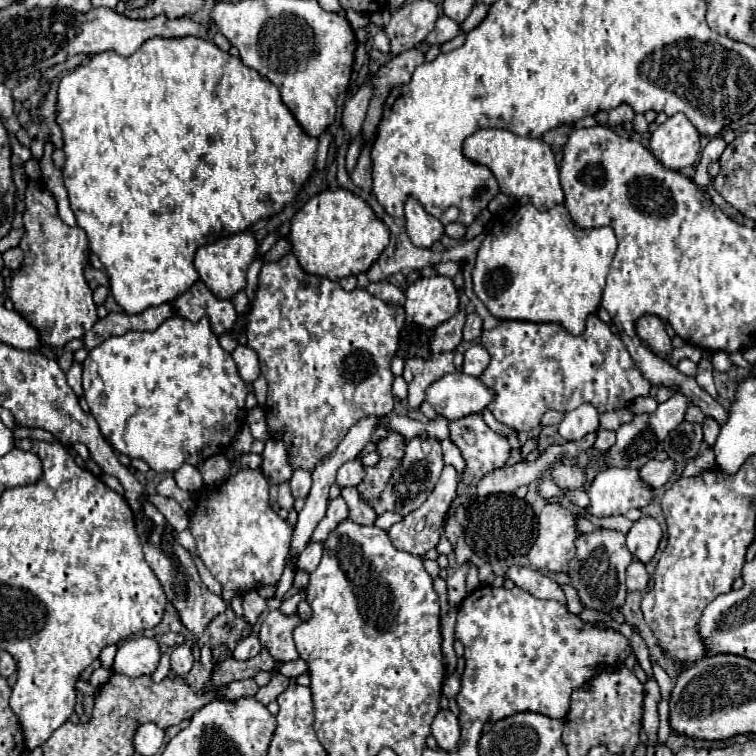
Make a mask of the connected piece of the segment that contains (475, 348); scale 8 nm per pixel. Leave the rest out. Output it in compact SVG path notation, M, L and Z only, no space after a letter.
M473 344L467 352L465 352L465 360L463 360L463 372L469 376L479 376L487 364L489 364L491 356L487 354L487 350L479 344Z

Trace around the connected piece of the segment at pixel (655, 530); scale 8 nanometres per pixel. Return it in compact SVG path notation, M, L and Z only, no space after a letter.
M643 516L637 522L633 522L631 530L627 532L627 548L637 560L647 564L657 552L661 534L663 532L659 522L651 516Z

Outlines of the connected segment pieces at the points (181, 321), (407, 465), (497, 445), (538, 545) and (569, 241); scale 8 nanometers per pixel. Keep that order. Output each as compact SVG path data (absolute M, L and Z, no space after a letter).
M173 316L153 332L127 332L107 338L83 362L83 390L103 438L125 456L145 460L155 472L177 472L183 462L199 466L203 460L225 452L247 414L247 386L239 378L231 354L219 346L207 316L199 322Z
M411 438L407 442L405 458L403 458L401 466L393 472L385 492L377 500L367 500L367 504L371 508L375 508L377 512L391 510L391 512L399 512L401 516L407 516L409 512L417 510L427 500L427 494L431 494L431 490L435 488L443 466L445 466L445 462L443 462L441 440L435 440L435 438Z
M479 414L453 420L449 424L451 440L461 448L467 462L461 482L475 486L487 472L501 468L511 452L505 436L493 432Z
M547 504L539 516L539 536L529 550L527 558L533 568L545 570L545 572L567 572L569 562L575 556L575 538L579 536L579 530L575 526L575 514L565 508L563 504Z
M523 204L507 222L495 224L483 240L473 270L475 294L495 318L555 322L579 336L587 316L595 314L601 304L615 250L617 240L611 228L583 230L573 224L563 204L547 212Z

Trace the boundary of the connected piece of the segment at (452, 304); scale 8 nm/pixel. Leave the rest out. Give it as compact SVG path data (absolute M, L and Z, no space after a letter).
M447 276L419 278L405 290L405 296L407 316L423 328L437 328L459 310L455 284Z

